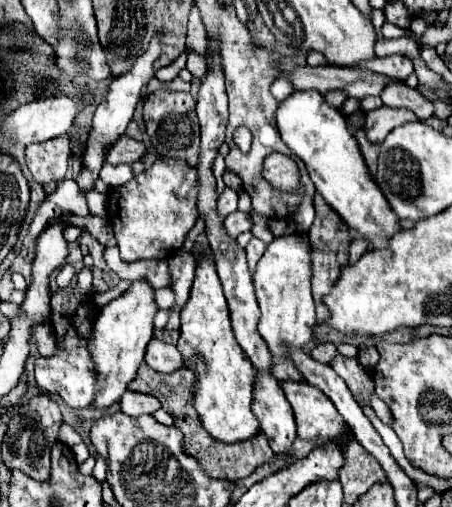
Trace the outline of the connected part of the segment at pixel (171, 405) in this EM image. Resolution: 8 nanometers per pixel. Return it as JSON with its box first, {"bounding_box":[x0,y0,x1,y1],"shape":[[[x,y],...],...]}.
{"bounding_box":[130,362,274,482],"shape":[[[142,362],[136,378],[130,382],[130,390],[152,394],[160,400],[162,408],[174,418],[174,424],[182,430],[186,452],[194,454],[194,458],[198,458],[204,464],[206,474],[210,474],[212,478],[224,478],[224,480],[232,480],[232,482],[246,478],[256,466],[268,462],[274,456],[274,452],[268,446],[268,440],[262,432],[246,442],[236,442],[236,444],[222,444],[222,442],[210,438],[210,434],[206,434],[206,430],[202,428],[198,414],[192,406],[192,390],[194,390],[192,370],[182,368],[182,370],[174,370],[174,374],[158,374],[156,370],[150,370],[150,366],[146,366],[146,362]]]}

